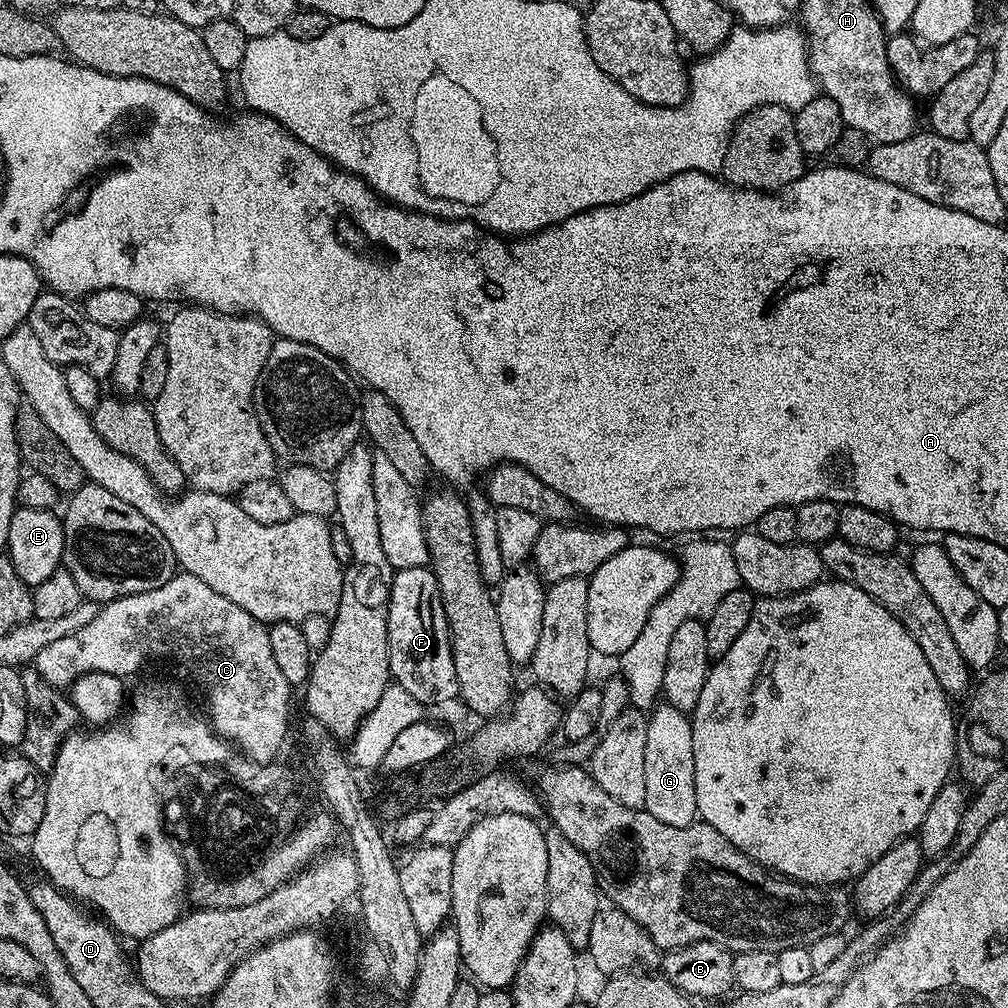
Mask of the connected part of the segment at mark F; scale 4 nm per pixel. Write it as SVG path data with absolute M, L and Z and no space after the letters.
M431 567L402 568L392 577L388 603L388 657L391 679L423 706L448 704L459 697L448 619Z

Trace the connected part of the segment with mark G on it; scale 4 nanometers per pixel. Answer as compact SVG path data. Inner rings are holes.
M666 702L657 703L648 716L646 730L646 802L643 811L666 826L690 826L697 823L694 794L694 738L692 721Z

